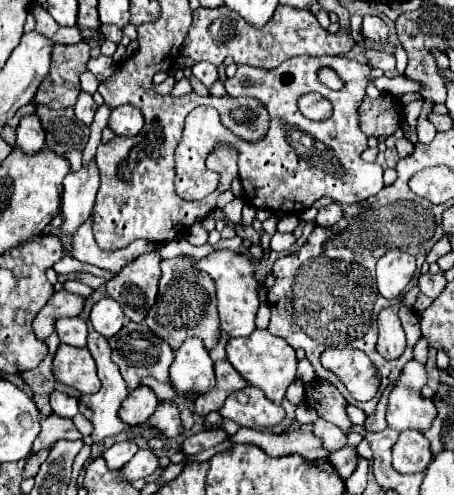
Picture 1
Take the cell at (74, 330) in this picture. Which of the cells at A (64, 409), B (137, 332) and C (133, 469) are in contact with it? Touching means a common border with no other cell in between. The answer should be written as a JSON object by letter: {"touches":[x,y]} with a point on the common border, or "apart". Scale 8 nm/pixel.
{"A":"apart","B":"apart","C":"apart"}

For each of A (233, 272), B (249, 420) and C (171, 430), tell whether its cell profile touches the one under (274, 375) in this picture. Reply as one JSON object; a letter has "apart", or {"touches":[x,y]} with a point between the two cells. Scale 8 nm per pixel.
{"A":{"touches":[244,336]},"B":{"touches":[264,394]},"C":"apart"}

